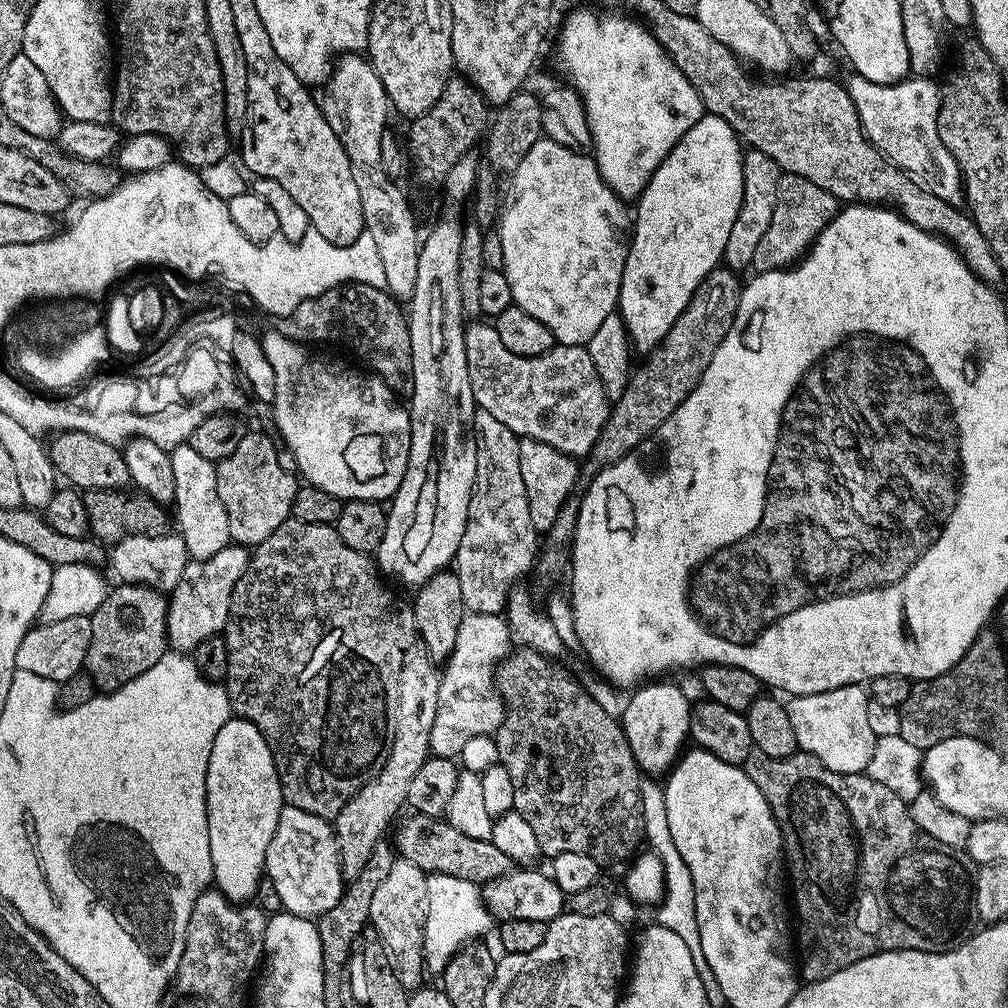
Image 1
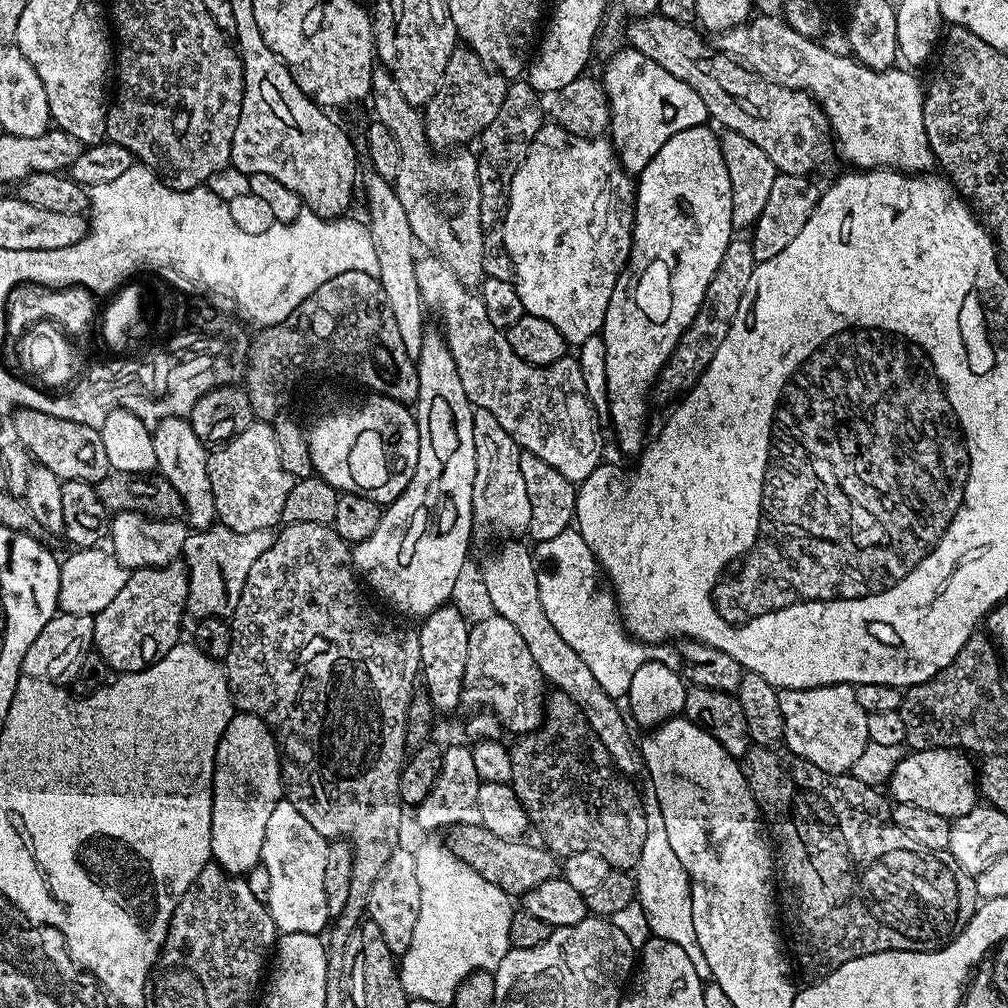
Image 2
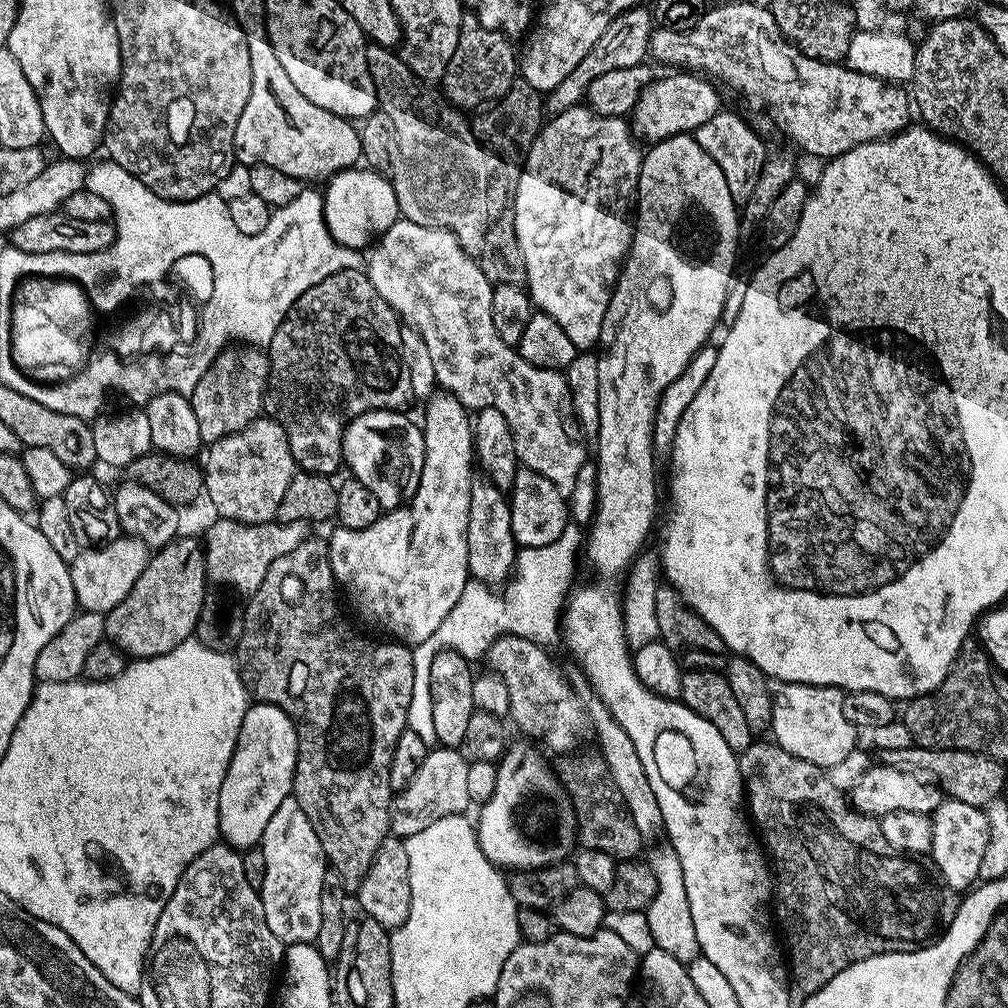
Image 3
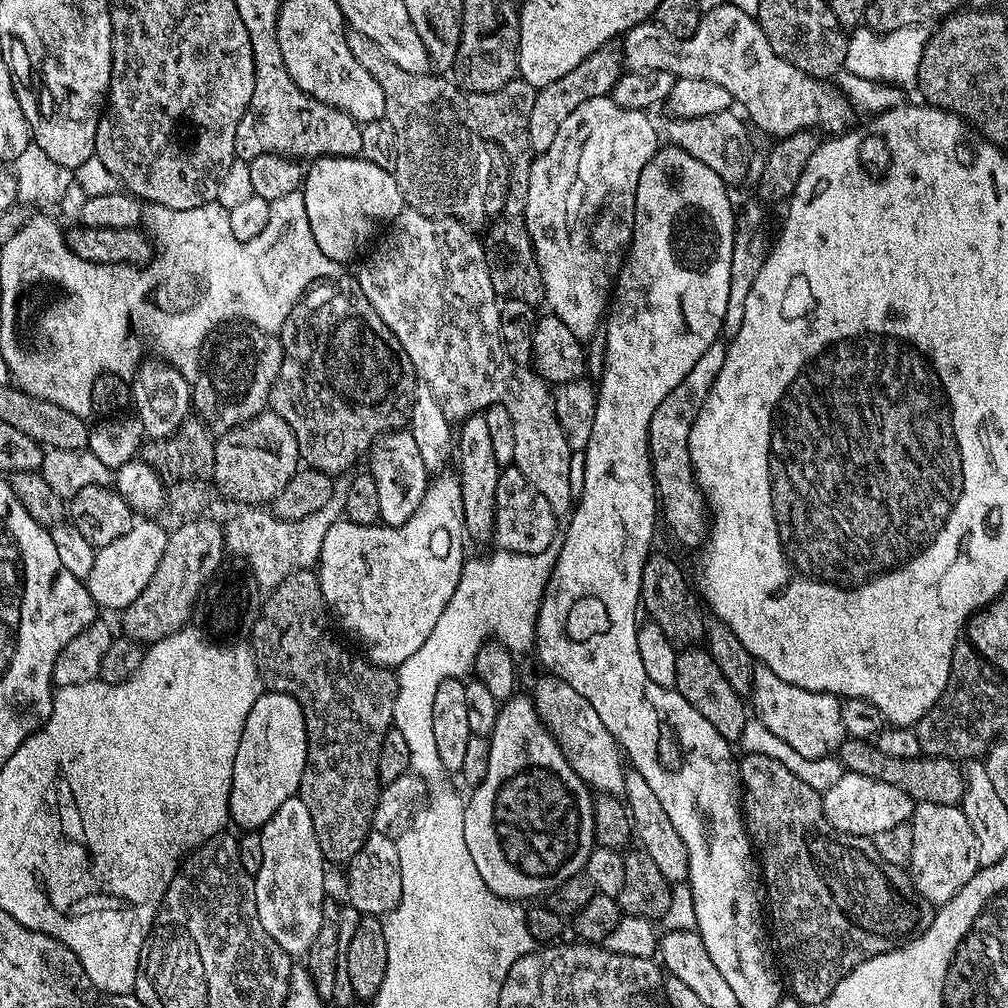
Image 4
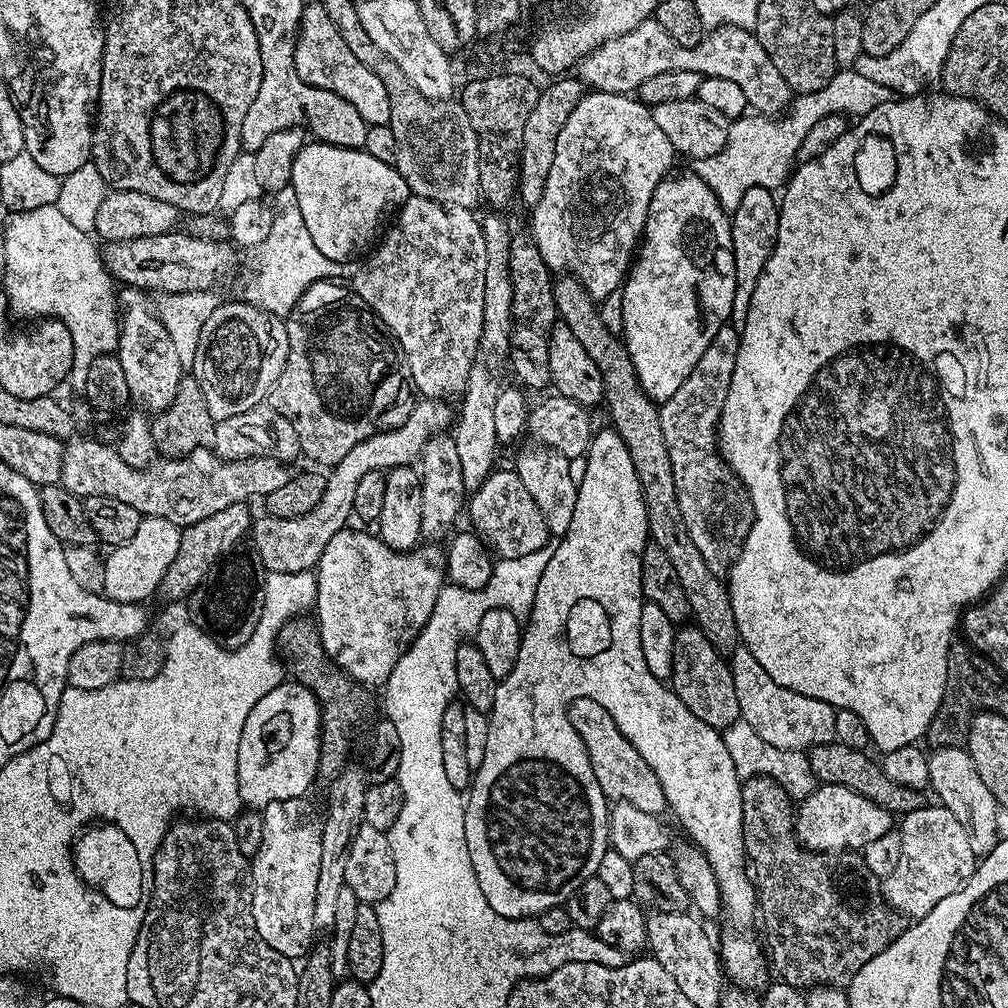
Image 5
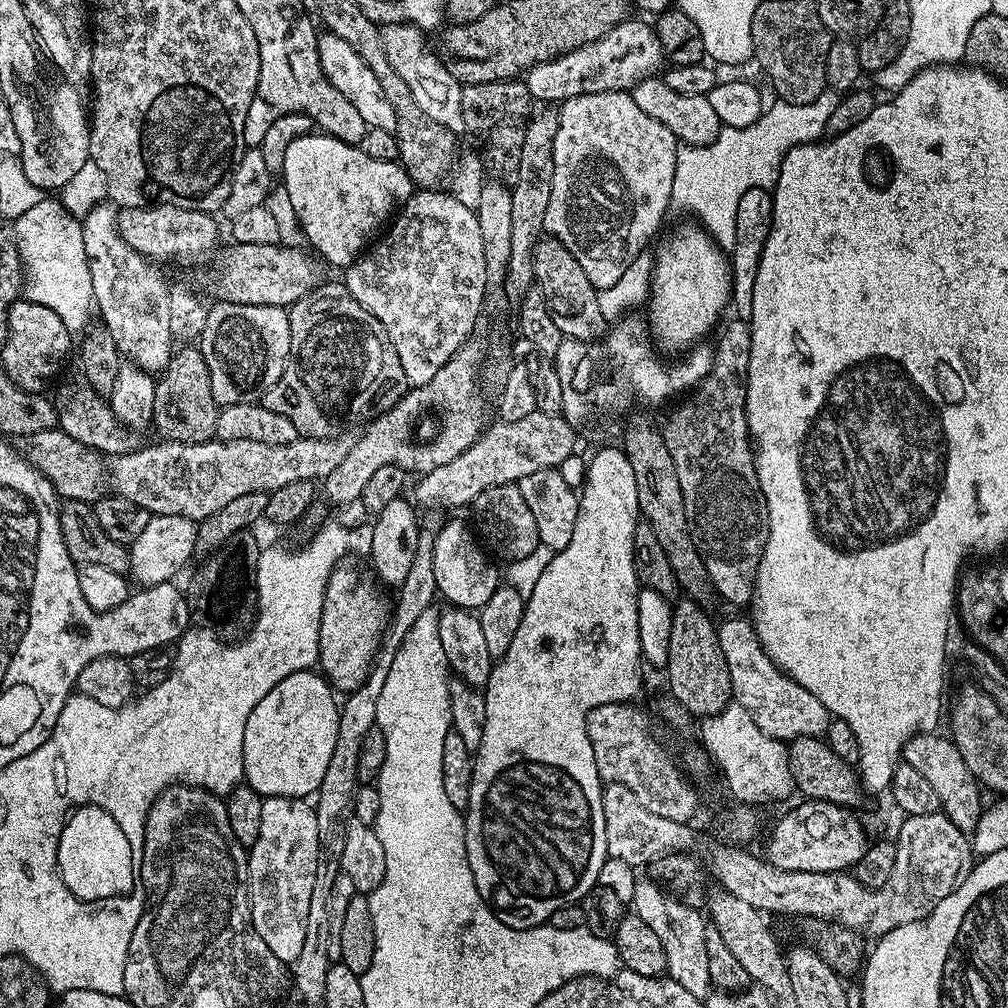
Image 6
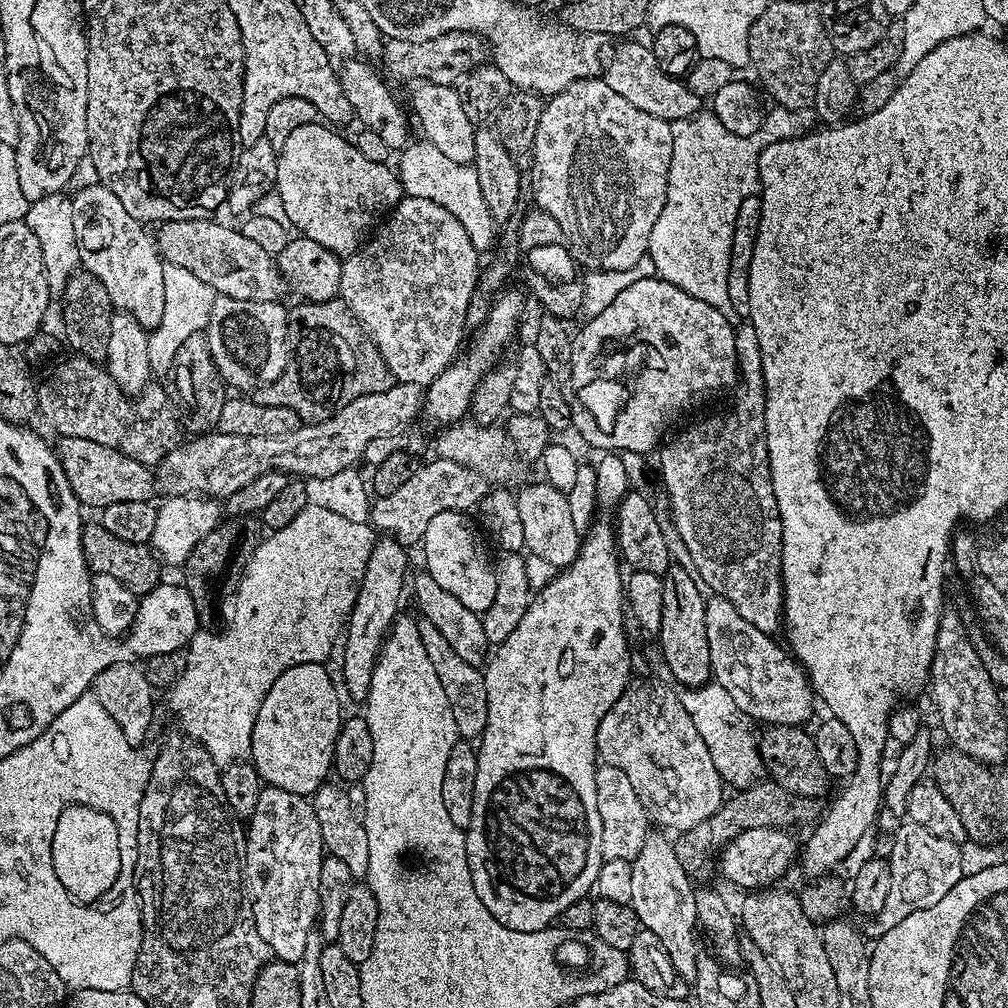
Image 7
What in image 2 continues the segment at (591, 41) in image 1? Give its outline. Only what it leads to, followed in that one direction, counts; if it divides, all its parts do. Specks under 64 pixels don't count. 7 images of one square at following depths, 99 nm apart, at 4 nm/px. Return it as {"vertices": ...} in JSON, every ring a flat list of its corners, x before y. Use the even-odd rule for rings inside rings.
{"vertices":[[621,47,620,51,613,52,611,56,607,57,605,64,608,65,604,68,602,83,612,111,610,139,612,147,616,149,616,157,619,158,625,172,638,174,648,165,650,158,654,158,654,154,658,154,658,150,662,150,662,146,666,146,666,142,670,142,670,138,674,138,674,134,687,128,703,125,709,119,706,102,702,102,702,98,698,98,698,94,689,84,682,82,682,78,674,78,674,74,668,73,667,70,662,70,662,66,658,66,658,62,654,62,654,58,646,58,646,54,642,54,636,48]]}

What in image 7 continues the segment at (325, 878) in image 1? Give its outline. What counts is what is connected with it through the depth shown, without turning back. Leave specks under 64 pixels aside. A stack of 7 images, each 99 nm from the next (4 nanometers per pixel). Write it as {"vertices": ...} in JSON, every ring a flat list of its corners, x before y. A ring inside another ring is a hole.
{"vertices":[[264,786,260,790,258,807,246,821,246,828,248,836,246,832,242,844,242,880,246,885,247,903,252,905,258,934,262,934,275,959,295,964,302,958,302,950,306,950,306,938,310,930,317,927,320,915,318,874,322,874,322,862,326,855,320,819,305,797]]}

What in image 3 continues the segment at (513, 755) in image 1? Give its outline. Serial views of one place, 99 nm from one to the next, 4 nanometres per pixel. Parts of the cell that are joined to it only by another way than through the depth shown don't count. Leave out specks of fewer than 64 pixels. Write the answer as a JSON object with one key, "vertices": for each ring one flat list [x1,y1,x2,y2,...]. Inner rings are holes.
{"vertices":[[593,754,593,756,580,756,577,760,568,760,561,768,558,768,558,779,565,792,568,793,572,801,572,809,576,811,578,817,578,840,583,847,602,850,610,854,616,861,630,860,639,857,640,843,642,837,640,831,634,826,634,818,626,810,622,794,618,786,614,786,614,778,610,778,610,770,606,766,603,756]]}

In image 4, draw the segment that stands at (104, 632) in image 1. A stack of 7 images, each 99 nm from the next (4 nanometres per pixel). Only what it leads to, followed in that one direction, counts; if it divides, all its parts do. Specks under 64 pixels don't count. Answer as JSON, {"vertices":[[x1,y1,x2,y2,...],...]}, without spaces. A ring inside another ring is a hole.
{"vertices":[[188,520,175,529,169,531,166,550,162,554,162,562,158,562,158,570,154,570,154,578,128,608,123,609,124,628,123,635,129,636,145,646,157,644,162,638,170,638,182,627,189,623,188,620,198,608,198,601,204,591,204,585,216,575,218,569,225,563,226,549,224,546,224,524,216,520]]}

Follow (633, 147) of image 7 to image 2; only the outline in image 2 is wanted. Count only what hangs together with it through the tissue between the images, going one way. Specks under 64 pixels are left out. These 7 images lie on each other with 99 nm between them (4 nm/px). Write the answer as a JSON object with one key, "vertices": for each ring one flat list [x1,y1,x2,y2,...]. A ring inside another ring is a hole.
{"vertices":[[545,122,538,130,534,142,530,142,530,150,526,158,518,166,518,170,507,181,508,209,504,212,502,227,504,230,504,245,510,254,513,264,513,277,518,297,522,300,525,313,535,318,544,318,550,322,572,346,586,342,586,338,597,335,603,329,606,318,606,306,610,306,610,294,614,294,614,282,618,282,628,258,632,254,632,228,636,225,636,184,633,177,624,171,620,160,616,157,616,149,608,138,593,138,570,134,559,122]]}

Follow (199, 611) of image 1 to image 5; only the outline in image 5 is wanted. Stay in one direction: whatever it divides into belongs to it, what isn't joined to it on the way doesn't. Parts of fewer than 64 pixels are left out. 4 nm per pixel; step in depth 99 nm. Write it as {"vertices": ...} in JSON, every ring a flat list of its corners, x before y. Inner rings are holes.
{"vertices":[[431,398,421,399,412,408,410,418,402,422,402,426,391,428,385,432,376,432,370,438,358,442,358,446,346,450,346,458,338,462,327,473,328,485,322,494,322,500,310,514,302,514,302,518,279,520,267,514,261,515,250,529,250,541,256,549,255,555,261,565,265,564,268,572,306,572,315,569,322,558,322,550,326,550,326,542,334,538,343,528,349,527,353,519,354,494,362,474,371,472,387,473,393,468,406,468,415,465,423,454,423,447,432,436,443,433,444,428,453,423,454,412,447,408,444,400]]}

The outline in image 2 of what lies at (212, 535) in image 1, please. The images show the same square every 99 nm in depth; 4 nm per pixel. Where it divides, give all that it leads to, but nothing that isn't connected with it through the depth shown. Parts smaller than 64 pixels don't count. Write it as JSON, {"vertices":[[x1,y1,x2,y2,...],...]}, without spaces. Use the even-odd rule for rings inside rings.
{"vertices":[[171,416,159,421,151,429,154,442,156,467,159,475,178,490,184,499,184,516,193,529,203,530,217,523,214,494,210,486,210,470,208,469,209,449,194,434,191,419,183,416]]}

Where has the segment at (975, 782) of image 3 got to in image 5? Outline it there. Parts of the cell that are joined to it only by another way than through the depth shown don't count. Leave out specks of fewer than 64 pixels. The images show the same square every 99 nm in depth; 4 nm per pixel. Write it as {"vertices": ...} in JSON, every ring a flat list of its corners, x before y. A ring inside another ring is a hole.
{"vertices":[[833,742,830,744,820,744,817,748,811,749,807,753,810,766,813,768,813,774,816,775,820,784,837,784,846,786,882,806,887,812,893,814,903,814,913,812,919,808,925,807,925,793,908,788,905,785,899,785,893,779,888,778,883,772,881,765,876,760,872,761,868,757,867,751,852,749,850,746,844,746]]}

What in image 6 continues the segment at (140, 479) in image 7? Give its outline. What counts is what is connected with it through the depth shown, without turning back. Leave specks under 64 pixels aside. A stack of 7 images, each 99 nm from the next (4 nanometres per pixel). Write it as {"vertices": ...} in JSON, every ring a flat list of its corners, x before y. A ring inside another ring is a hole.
{"vertices":[[59,426,42,430,33,436,23,437,22,455,45,481,49,480,64,500,95,502,106,492,106,460,98,451,93,451,76,441]]}

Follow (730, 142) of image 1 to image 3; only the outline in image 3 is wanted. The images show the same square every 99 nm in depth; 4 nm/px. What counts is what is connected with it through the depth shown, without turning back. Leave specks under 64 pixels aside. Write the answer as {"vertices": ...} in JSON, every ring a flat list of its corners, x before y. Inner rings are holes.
{"vertices":[[681,134,671,136,665,140,655,141,652,148,643,153,640,161,640,181,636,187,636,198,634,201,634,231,632,233,632,246,630,255,625,259,621,269,620,277,616,279,616,289,612,292,610,306,606,306,606,318,602,318,602,334,598,345,598,374,600,385,598,386,598,434,594,438,594,497,596,499,596,514,590,521,590,527,586,532,586,556,596,567,600,576,623,577,629,571,630,565,635,561,638,553,645,547,644,539,656,520,656,463,658,457,652,451,652,431,654,430,654,414,660,401,662,390,686,370,690,358,698,349,709,343,708,335,721,323,723,304,726,302,730,291,728,283,732,280,732,267,736,264,736,246,738,247,738,224,740,212,736,200,730,194,730,186,726,186,726,177,722,175,722,169,702,146,698,146,695,135]]}

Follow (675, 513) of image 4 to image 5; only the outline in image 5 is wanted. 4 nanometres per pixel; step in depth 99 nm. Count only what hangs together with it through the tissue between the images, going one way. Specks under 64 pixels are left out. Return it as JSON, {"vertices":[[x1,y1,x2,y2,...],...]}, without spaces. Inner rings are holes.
{"vertices":[[729,326,720,328,702,358,698,358,698,366,690,370,690,378,659,405,662,438,666,438,666,450,670,452,674,490,678,490,678,506,686,521,686,530,690,530,690,539,698,546,702,558,706,558,706,566,718,577,723,577,732,567,756,521,750,494,736,477,735,470,724,461,718,447,720,415,730,390,730,378,734,378,739,345,739,332]]}

